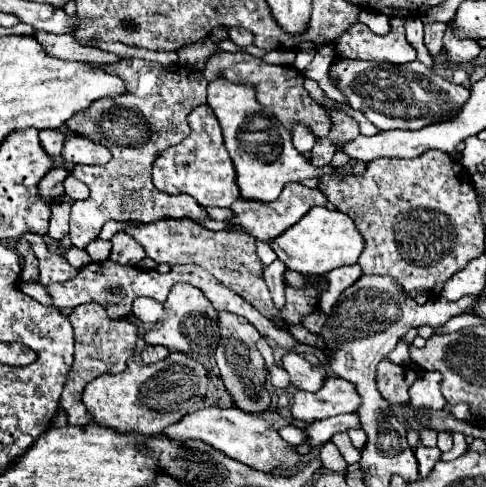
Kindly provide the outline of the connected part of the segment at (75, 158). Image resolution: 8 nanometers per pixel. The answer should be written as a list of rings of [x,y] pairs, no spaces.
[[[70,135],[68,143],[64,143],[62,157],[64,161],[70,161],[70,163],[106,165],[112,159],[112,153],[108,151],[108,147],[102,147],[100,143],[92,143],[92,139]]]

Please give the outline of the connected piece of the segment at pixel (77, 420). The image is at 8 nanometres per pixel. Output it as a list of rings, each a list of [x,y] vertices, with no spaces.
[[[96,303],[76,307],[68,315],[68,319],[74,327],[76,353],[74,353],[74,365],[68,373],[68,381],[66,381],[62,397],[60,397],[60,407],[64,409],[64,413],[68,417],[68,425],[86,427],[94,421],[94,417],[82,403],[84,387],[92,379],[96,379],[104,373],[120,373],[126,369],[126,361],[134,355],[134,347],[138,341],[138,327],[126,317],[124,319],[110,319],[108,313],[104,311],[104,307],[100,307]]]

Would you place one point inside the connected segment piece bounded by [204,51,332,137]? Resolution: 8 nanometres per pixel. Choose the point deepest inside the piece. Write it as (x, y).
(279, 87)

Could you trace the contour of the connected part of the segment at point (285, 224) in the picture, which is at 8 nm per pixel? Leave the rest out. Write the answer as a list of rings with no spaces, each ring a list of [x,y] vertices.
[[[288,183],[284,187],[284,191],[280,193],[280,197],[276,201],[270,203],[260,203],[260,201],[248,201],[248,199],[236,199],[230,205],[230,211],[234,213],[234,217],[228,221],[232,227],[240,227],[244,233],[252,235],[258,241],[272,241],[278,235],[282,235],[288,227],[292,227],[294,223],[298,223],[310,207],[314,205],[326,205],[324,195],[318,189],[308,189],[300,183]]]

